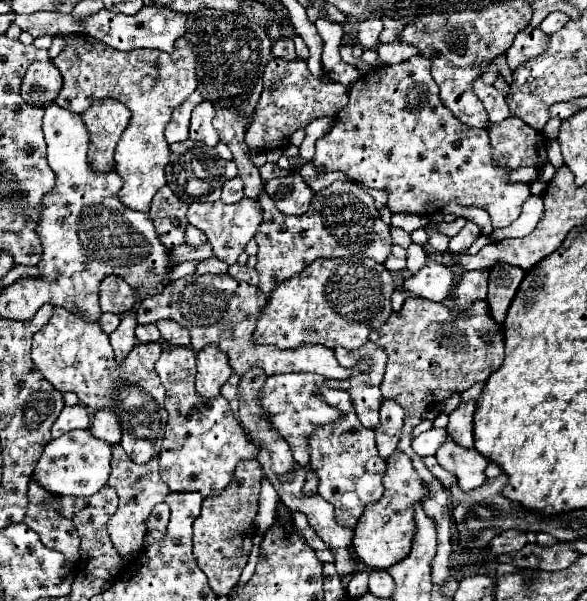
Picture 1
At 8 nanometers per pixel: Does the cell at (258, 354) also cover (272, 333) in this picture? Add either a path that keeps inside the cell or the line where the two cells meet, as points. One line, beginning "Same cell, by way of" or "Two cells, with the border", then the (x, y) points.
Two cells, with the border (268, 298), (267, 304), (265, 304), (264, 309), (259, 314), (256, 330), (251, 342), (256, 345), (275, 345), (278, 349), (283, 350), (310, 345)

